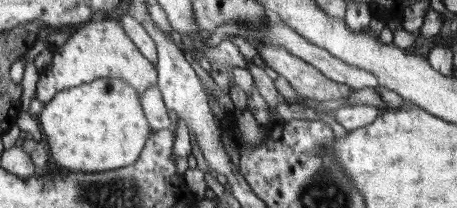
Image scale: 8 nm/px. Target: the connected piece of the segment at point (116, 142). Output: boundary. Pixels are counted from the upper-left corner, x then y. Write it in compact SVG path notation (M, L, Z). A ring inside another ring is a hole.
M100 78L94 80L92 84L82 84L80 88L70 88L66 92L56 94L38 114L38 126L42 130L42 140L46 142L54 164L58 164L64 170L84 172L84 174L104 172L134 164L150 140L148 138L150 126L142 114L134 88L118 78Z

